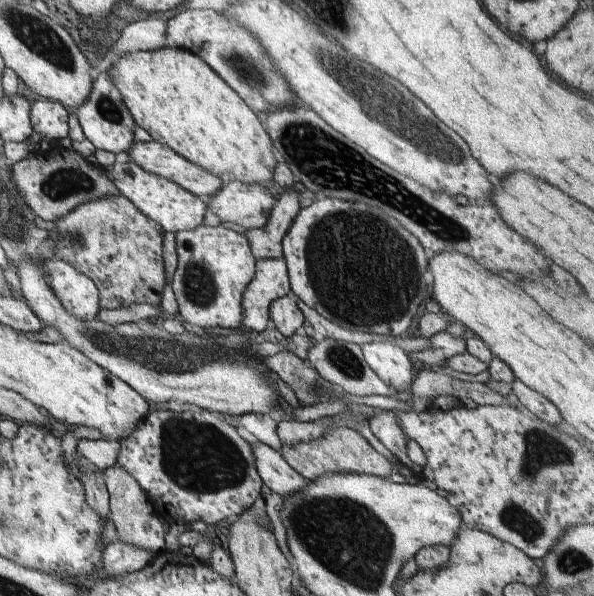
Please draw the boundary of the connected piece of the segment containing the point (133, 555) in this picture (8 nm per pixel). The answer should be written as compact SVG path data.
M122 542L110 543L104 548L103 564L95 577L105 579L110 575L123 575L144 568L156 558L156 553Z

